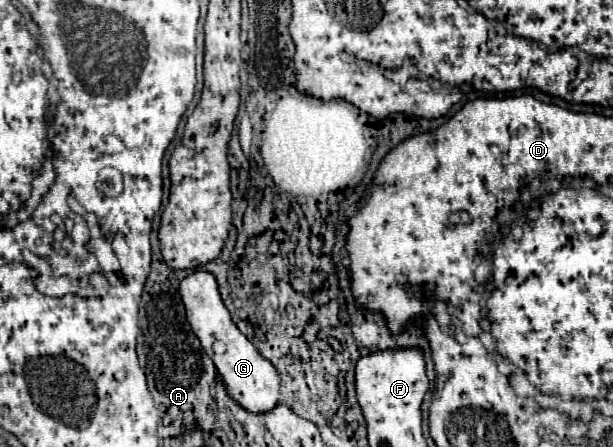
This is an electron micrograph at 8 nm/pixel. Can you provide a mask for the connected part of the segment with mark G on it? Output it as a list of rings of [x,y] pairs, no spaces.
[[[197,270],[181,282],[179,294],[187,310],[187,320],[207,356],[215,362],[229,396],[249,412],[267,412],[275,408],[279,402],[279,372],[231,320],[231,314],[221,300],[215,276],[207,270]]]

